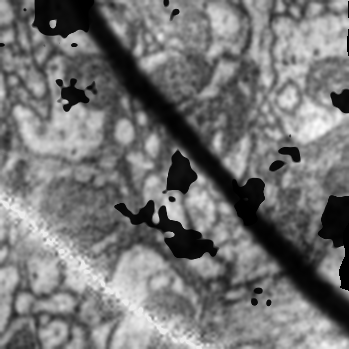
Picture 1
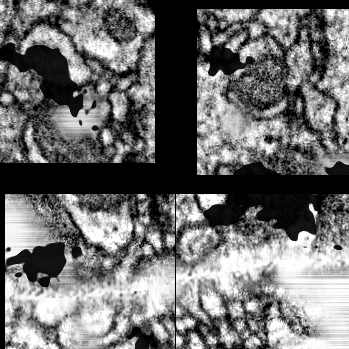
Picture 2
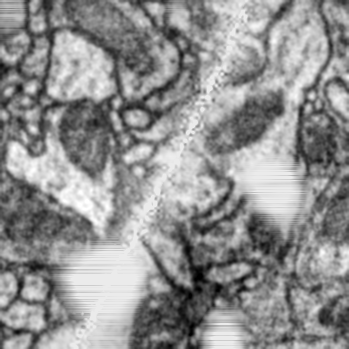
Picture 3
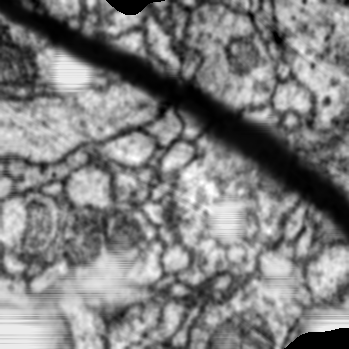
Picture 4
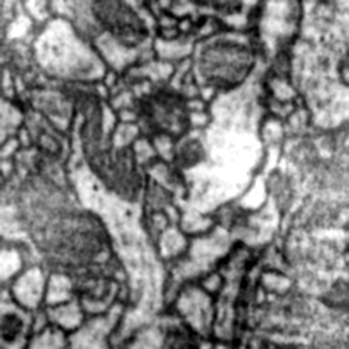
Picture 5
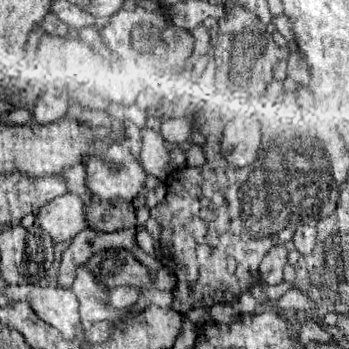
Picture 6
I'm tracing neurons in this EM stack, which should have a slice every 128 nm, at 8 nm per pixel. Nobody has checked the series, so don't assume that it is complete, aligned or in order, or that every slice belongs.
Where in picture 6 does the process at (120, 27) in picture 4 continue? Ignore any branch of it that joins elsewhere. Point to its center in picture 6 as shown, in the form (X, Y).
(112, 0)

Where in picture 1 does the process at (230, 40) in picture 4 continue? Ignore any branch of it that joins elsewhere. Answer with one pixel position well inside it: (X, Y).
(164, 78)

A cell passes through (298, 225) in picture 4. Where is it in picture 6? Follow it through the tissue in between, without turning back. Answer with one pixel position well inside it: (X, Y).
(271, 270)

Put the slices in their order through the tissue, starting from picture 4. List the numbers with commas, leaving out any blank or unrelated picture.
4, 6, 2, 5, 3, 1

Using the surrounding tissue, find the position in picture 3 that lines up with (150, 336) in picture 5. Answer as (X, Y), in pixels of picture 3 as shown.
(138, 313)

